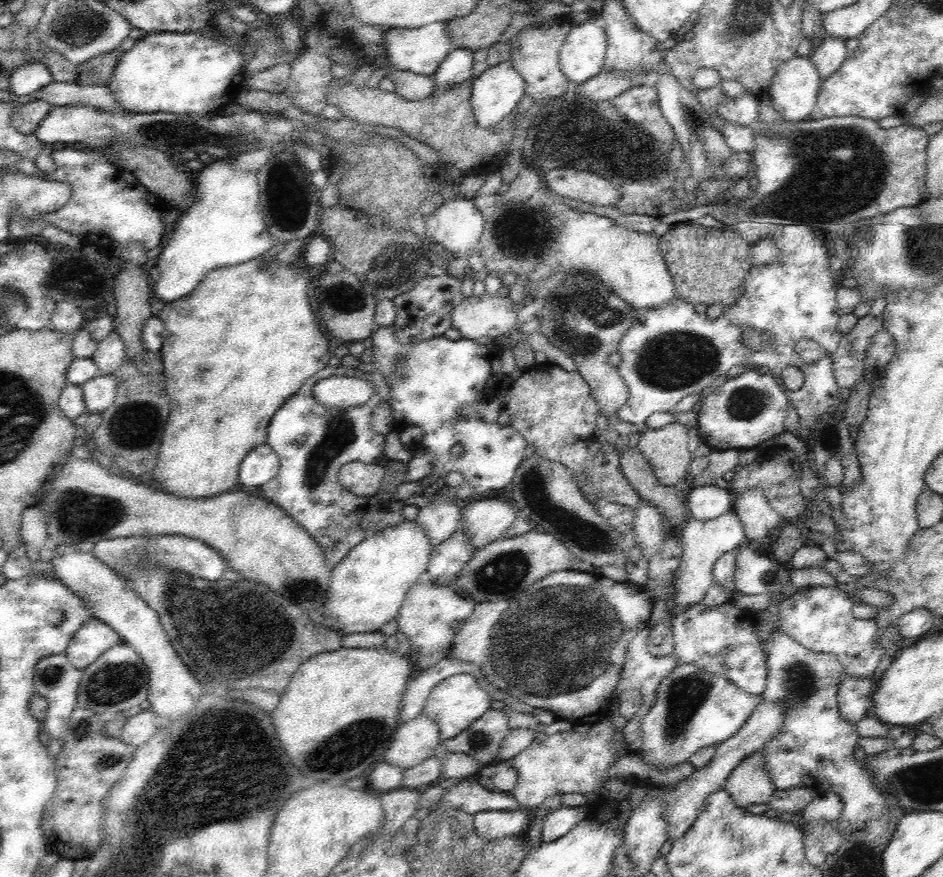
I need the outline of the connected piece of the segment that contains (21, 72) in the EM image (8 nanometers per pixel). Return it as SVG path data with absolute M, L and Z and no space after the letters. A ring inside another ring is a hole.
M40 61L24 62L9 76L9 89L20 100L28 99L32 92L50 84L53 76L50 74L46 63Z

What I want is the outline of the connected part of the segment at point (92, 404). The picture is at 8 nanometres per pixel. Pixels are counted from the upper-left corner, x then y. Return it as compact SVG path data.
M99 375L88 380L82 387L85 410L90 414L104 412L117 396L117 381L113 375Z

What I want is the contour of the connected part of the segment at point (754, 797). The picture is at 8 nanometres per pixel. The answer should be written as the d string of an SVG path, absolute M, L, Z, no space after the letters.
M762 749L740 762L723 788L736 806L746 808L751 804L767 804L776 788L766 769Z

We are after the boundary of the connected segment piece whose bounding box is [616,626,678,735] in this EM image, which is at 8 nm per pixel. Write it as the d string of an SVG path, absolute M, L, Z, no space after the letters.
M650 627L643 628L630 640L628 650L625 652L625 661L620 671L620 680L616 685L616 692L637 690L642 693L642 706L638 709L638 712L630 720L626 721L622 732L628 734L639 729L644 715L647 710L655 703L656 691L659 684L678 666L678 661L674 655L668 656L652 656L650 651L647 650L648 634L651 631Z

